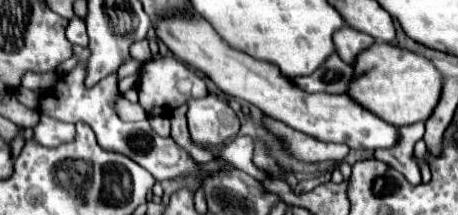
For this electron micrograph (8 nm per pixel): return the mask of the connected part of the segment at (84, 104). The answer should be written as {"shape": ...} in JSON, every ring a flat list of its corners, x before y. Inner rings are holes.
{"shape":[[73,46,73,56,77,58,77,66,65,74,63,78,55,80,55,84,41,94,39,98,39,110,45,116,51,116,59,122,85,122,93,128,97,142,101,148,109,150,109,152,119,152,125,154,127,158,131,158,133,162,137,162,139,166,143,166,145,170,149,170,155,180,171,180,175,176,181,174,189,174,191,170,195,172,195,162,191,160,191,156,175,144,175,140,171,136,163,138,159,136,149,120,141,120,141,122,123,122,117,112,115,112,115,102,119,98,119,88,117,88,117,72,109,74,107,78,103,78,101,82,97,82,95,86,85,86,85,76,87,76,87,60,91,56,89,48,81,48,81,46]]}

